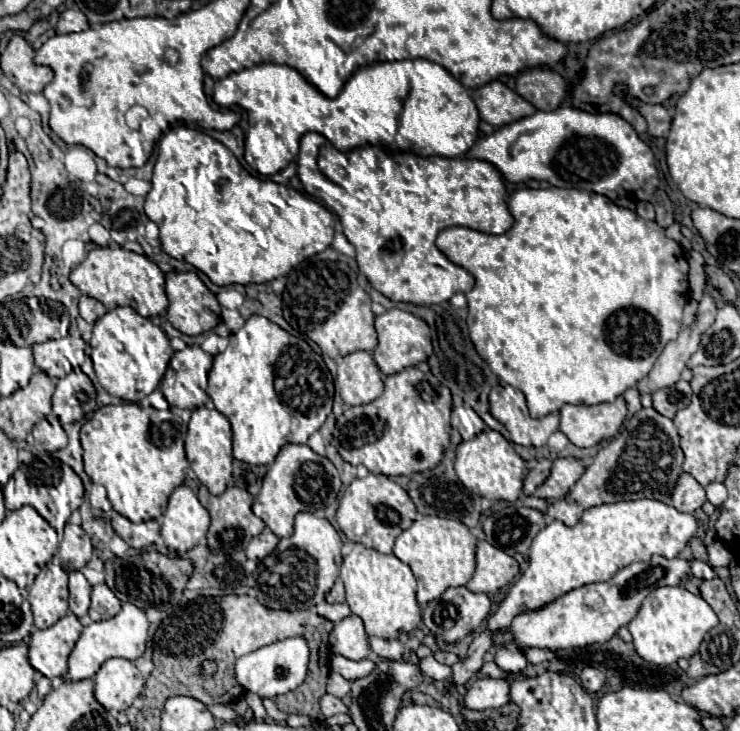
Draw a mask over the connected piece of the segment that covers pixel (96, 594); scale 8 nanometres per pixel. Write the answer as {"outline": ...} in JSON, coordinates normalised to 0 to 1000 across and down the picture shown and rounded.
{"outline":[[[132,799],[124,804],[124,826],[122,845],[124,848],[146,848],[162,837],[162,821],[143,799]]]}

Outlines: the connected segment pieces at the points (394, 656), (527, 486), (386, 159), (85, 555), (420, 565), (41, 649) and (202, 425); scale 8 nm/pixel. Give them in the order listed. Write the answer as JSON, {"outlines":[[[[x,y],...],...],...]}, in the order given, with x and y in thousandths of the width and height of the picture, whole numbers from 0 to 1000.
{"outlines":[[[[497,873],[500,878],[500,886],[519,903],[543,903],[546,897],[546,886],[538,876],[519,876],[519,873]]],[[[730,627],[727,635],[714,646],[711,657],[708,657],[708,676],[722,676],[722,670],[741,654],[746,640],[746,632],[738,627]]],[[[416,181],[405,192],[401,241],[416,265],[430,268],[457,293],[465,323],[481,339],[486,372],[497,380],[503,394],[516,399],[530,413],[584,419],[605,413],[614,402],[630,402],[641,394],[638,375],[611,361],[589,339],[586,328],[595,315],[605,309],[632,309],[657,320],[681,320],[695,306],[695,298],[684,282],[684,257],[673,233],[668,233],[662,222],[646,222],[627,213],[570,216],[557,208],[524,208],[508,200],[492,200],[462,211],[435,183]]],[[[95,714],[86,720],[86,736],[78,750],[78,763],[89,782],[108,780],[119,772],[119,766],[124,763],[124,744],[111,720],[100,720]]],[[[568,706],[551,725],[546,725],[532,744],[532,758],[549,769],[562,793],[562,821],[568,826],[589,821],[608,802],[627,802],[643,777],[643,736],[635,722],[622,711],[595,709],[595,706]]],[[[92,837],[73,856],[43,865],[41,908],[62,927],[86,925],[92,919],[92,897],[111,867],[108,848]]],[[[265,558],[259,564],[251,596],[251,627],[268,657],[289,679],[300,676],[314,662],[314,632],[319,627],[315,624],[312,580],[303,566],[284,558]]]]}

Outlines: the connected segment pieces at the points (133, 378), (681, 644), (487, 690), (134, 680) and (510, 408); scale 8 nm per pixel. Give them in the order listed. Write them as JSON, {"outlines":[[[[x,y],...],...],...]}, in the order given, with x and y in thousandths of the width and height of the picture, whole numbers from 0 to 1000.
{"outlines":[[[[154,421],[138,432],[138,440],[132,435],[124,454],[122,473],[124,473],[122,490],[127,495],[127,509],[138,531],[143,531],[151,542],[159,542],[176,550],[189,550],[192,544],[197,544],[203,536],[214,531],[227,503],[227,495],[235,484],[227,460],[216,449],[211,449],[200,435],[189,432],[181,421]]],[[[895,802],[881,807],[862,840],[849,854],[857,873],[859,892],[878,908],[911,908],[916,900],[932,900],[943,892],[946,878],[957,862],[970,854],[970,843],[949,815],[930,810],[924,802]]],[[[651,927],[632,941],[627,963],[638,971],[676,969],[689,960],[689,933],[681,927]]],[[[149,900],[127,922],[127,952],[143,971],[170,971],[192,944],[195,927],[170,900]]],[[[676,525],[668,528],[662,536],[662,566],[686,585],[689,602],[703,610],[735,610],[743,594],[751,591],[757,580],[754,566],[741,566],[735,572],[718,572],[708,539],[692,528],[678,529]]]]}

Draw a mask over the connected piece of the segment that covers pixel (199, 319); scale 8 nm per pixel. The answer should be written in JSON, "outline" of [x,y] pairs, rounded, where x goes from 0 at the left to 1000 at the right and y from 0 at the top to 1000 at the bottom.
{"outline":[[[230,372],[230,375],[224,375],[224,402],[230,410],[227,438],[238,451],[243,451],[254,460],[268,460],[273,454],[292,449],[292,443],[297,440],[300,421],[297,421],[292,405],[276,391],[276,386],[268,380],[265,372]]]}

